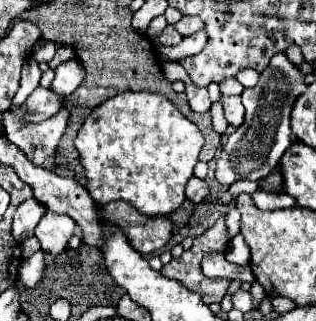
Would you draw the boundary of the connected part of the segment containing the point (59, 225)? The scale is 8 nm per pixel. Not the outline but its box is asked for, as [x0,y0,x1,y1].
[34,212,76,254]

